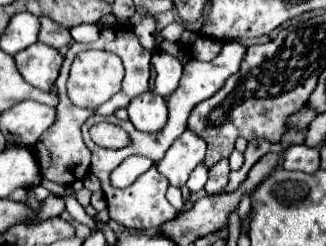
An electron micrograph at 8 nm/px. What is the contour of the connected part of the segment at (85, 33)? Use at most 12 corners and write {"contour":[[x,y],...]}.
{"contour":[[97,25],[71,29],[73,41],[93,43],[99,39]]}

